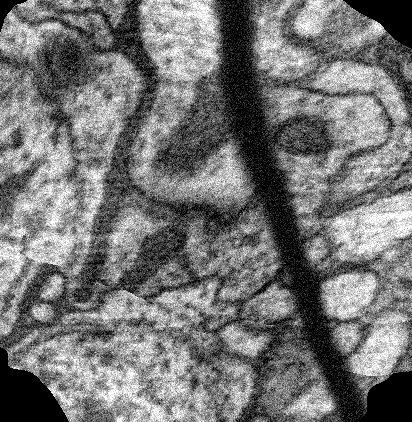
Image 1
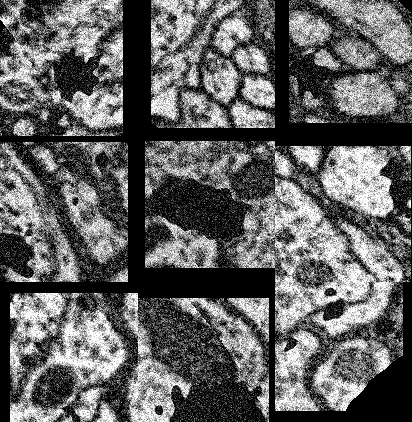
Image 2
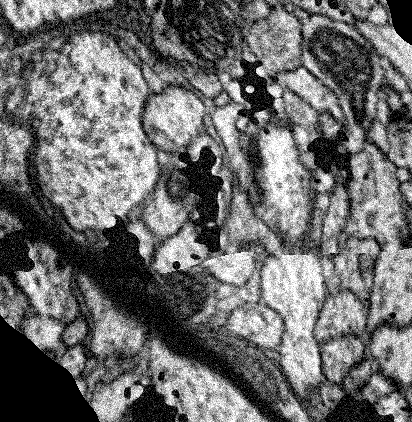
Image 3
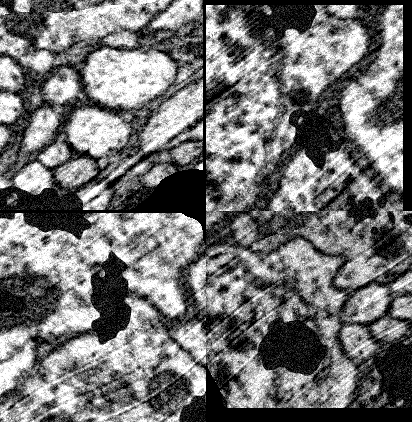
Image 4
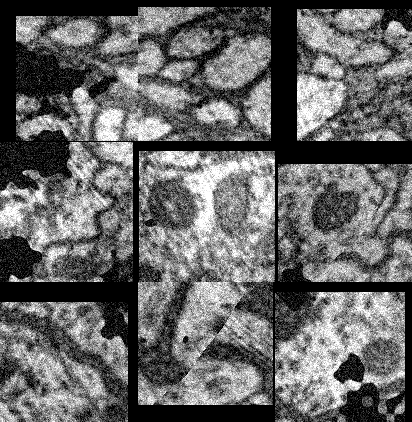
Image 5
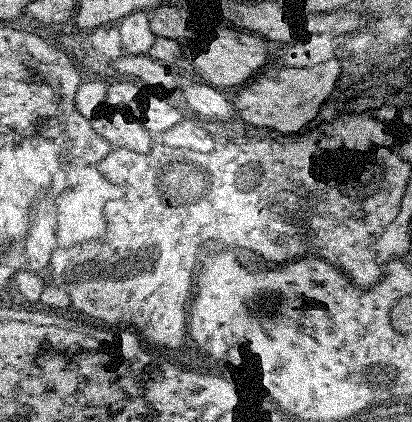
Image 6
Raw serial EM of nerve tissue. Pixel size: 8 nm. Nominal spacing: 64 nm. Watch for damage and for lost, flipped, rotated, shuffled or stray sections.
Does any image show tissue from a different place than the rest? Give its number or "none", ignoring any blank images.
3

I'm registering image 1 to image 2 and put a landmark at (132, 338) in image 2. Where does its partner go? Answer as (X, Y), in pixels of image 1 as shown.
(146, 102)

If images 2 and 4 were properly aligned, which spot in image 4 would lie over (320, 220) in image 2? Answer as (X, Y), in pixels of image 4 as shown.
(107, 25)

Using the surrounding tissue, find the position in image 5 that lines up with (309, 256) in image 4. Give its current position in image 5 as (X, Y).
(95, 218)

